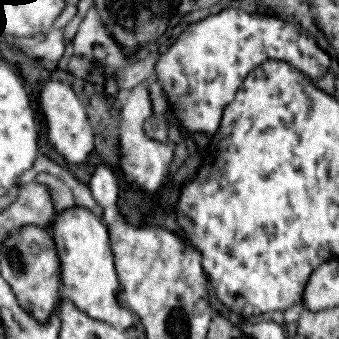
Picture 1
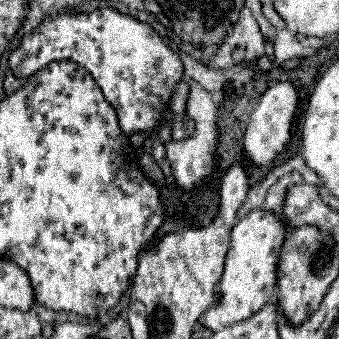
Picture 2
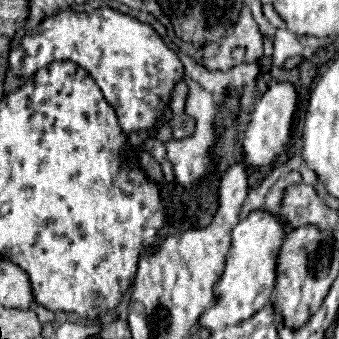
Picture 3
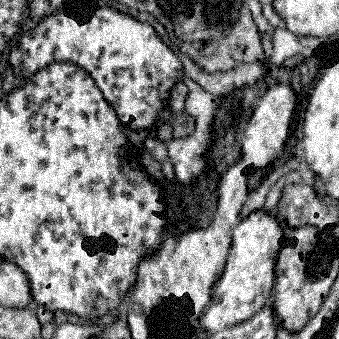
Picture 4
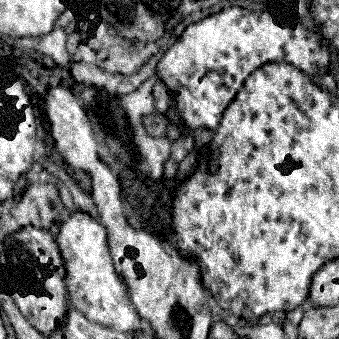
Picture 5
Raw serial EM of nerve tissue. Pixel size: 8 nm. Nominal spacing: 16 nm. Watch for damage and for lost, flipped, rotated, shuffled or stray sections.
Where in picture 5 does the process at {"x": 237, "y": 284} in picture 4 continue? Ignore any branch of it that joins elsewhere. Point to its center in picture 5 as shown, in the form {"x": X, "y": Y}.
{"x": 93, "y": 286}

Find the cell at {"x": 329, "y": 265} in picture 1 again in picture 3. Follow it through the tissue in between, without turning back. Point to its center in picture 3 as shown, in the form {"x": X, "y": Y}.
{"x": 12, "y": 285}

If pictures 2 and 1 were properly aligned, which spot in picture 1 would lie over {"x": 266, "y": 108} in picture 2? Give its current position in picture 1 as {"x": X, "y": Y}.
{"x": 72, "y": 108}

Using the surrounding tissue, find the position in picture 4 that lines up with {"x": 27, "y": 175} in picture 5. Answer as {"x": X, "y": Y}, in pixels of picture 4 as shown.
{"x": 311, "y": 175}

